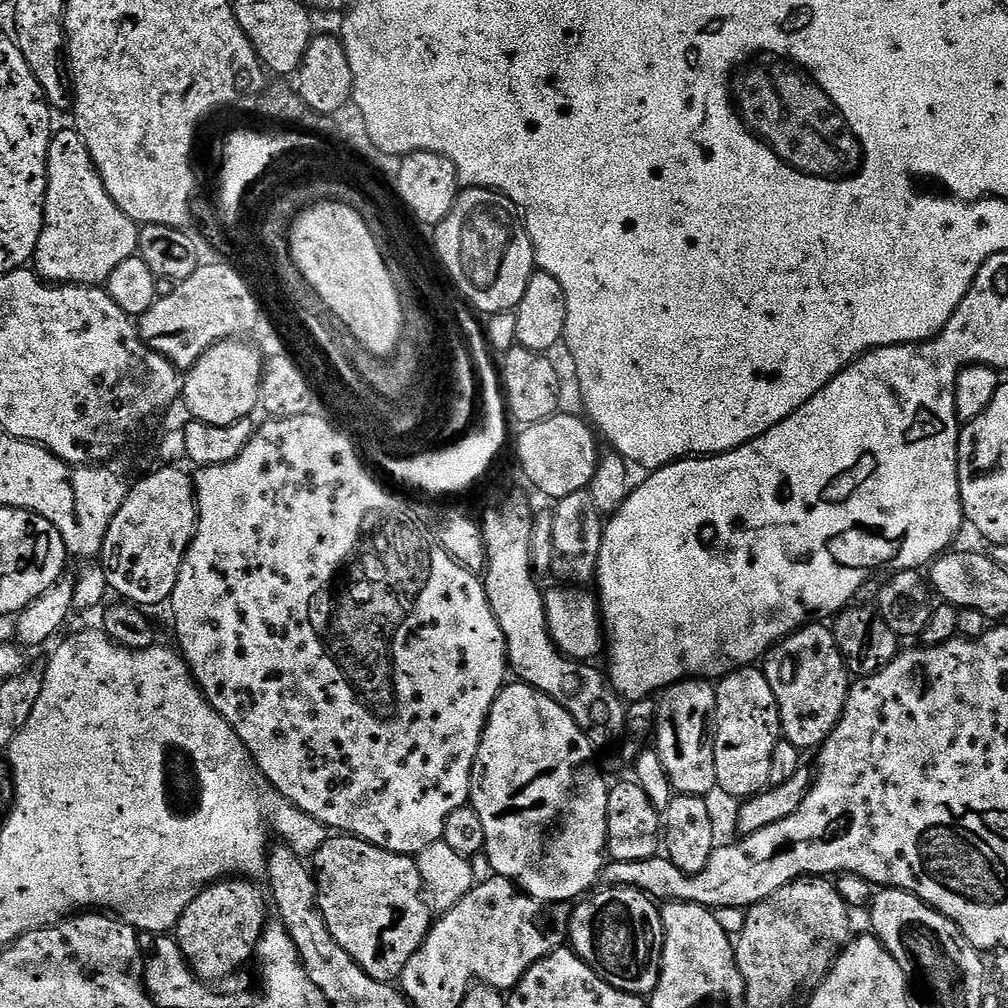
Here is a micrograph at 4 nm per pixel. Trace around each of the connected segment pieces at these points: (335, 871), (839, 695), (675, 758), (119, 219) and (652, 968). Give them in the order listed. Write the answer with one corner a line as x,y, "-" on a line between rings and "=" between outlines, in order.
332,834
316,852
314,863
316,901
330,934
334,934
334,942
338,942
346,954
355,956
356,965
366,970
370,978
399,981
402,970
406,970
406,962
410,962
418,946
422,946
434,923
434,913
428,906
422,874
418,874
415,859
382,850
351,834
=
824,622
805,624
797,632
792,632
785,640
779,640
768,651
762,661
762,671
766,682
770,682
770,690
774,690
774,698
778,702
781,737
801,750
819,749
838,726
848,701
850,687
850,673
844,664
844,655
840,652
835,631
=
689,678
672,685
658,700
654,750
662,758
662,766
666,766
673,793
708,798
711,797
711,792
717,791
714,770
715,745
715,687
704,678
=
74,130
68,132
57,131
53,135
50,146
48,147
48,193
44,196
44,225
42,226
42,234
38,238
38,246
34,257
34,271
41,280
46,280
50,284
78,284
81,286
104,286
107,285
110,274
114,274
114,269
121,262
126,262
126,258
137,255
138,238
140,237
140,228
126,214
122,214
122,210
118,210
118,206
110,198
110,194
106,190
106,186
102,182
102,178
98,174
98,170
94,166
94,162
90,158
90,150
86,150
86,142
82,142
80,135
=
604,886
601,889
601,892
593,891
575,905
577,908
571,909
567,935
570,947
578,954
578,958
582,958
582,962
586,962
586,966
593,968
607,984
614,986
614,990
651,997
660,981
660,956
664,953
664,917
661,909
657,901
637,888

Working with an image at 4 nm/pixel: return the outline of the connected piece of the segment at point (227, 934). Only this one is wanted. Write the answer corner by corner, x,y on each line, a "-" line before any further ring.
225,878
217,883
204,888
186,906
182,918
176,923
174,935
180,941
180,949
186,958
188,967
200,977
201,980
219,982
228,979
229,976
239,973
240,967
256,955
258,942
264,936
264,929
269,923
270,904
266,899
266,892
259,888
259,883
248,878

